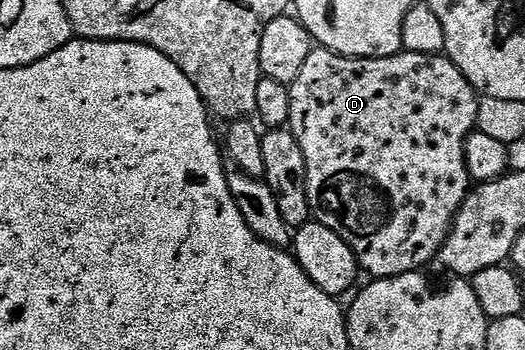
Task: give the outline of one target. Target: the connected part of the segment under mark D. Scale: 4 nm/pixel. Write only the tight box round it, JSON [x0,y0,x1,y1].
[288,49,479,279]

